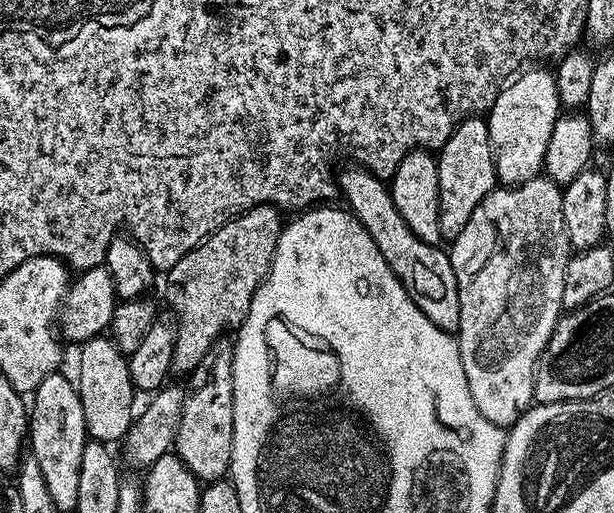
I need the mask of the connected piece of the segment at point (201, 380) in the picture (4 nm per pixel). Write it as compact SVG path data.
M222 338L213 343L207 354L203 354L203 362L199 362L197 369L191 373L191 380L197 389L186 395L179 430L173 439L172 451L176 452L198 482L224 480L229 475L235 402L233 346L232 339Z

